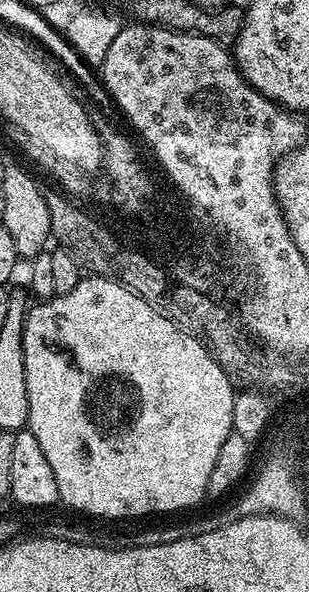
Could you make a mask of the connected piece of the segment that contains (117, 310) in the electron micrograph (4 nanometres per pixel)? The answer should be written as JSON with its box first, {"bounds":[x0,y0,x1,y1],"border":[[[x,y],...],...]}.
{"bounds":[24,276,236,518],"border":[[[83,276],[76,284],[76,288],[72,288],[72,292],[55,294],[53,298],[35,301],[27,309],[26,323],[24,324],[24,380],[28,380],[28,428],[40,444],[40,449],[44,452],[48,465],[52,468],[52,476],[56,476],[59,499],[63,503],[66,501],[74,510],[95,514],[98,518],[142,518],[145,514],[170,514],[173,510],[186,510],[189,506],[196,505],[201,498],[205,499],[207,497],[208,476],[212,476],[212,464],[216,464],[216,456],[220,453],[220,444],[224,444],[224,440],[234,429],[232,414],[236,395],[236,386],[230,374],[224,369],[223,363],[221,361],[218,363],[213,357],[215,355],[207,350],[197,337],[182,330],[172,320],[162,315],[160,311],[154,311],[142,296],[134,294],[129,287],[123,286],[120,281],[113,277]]]}

